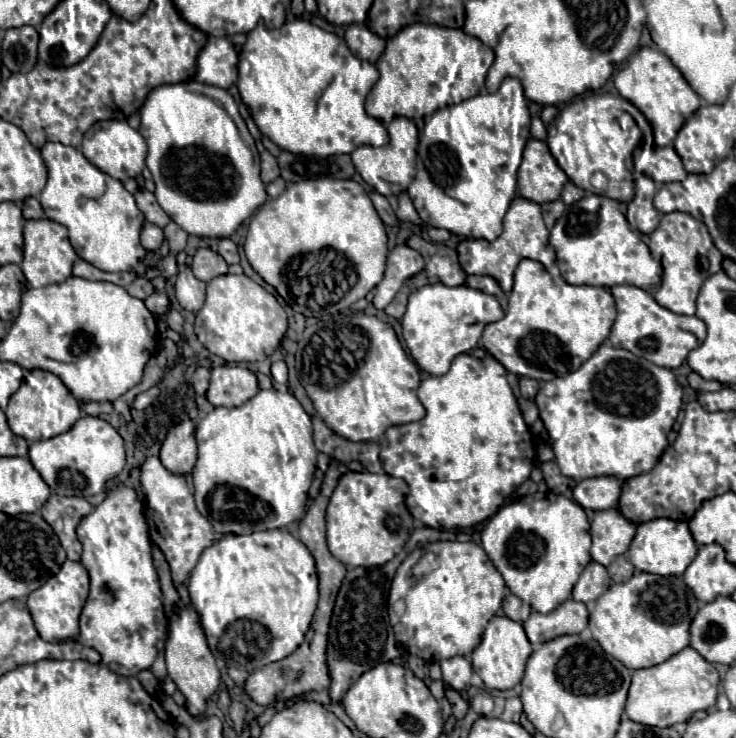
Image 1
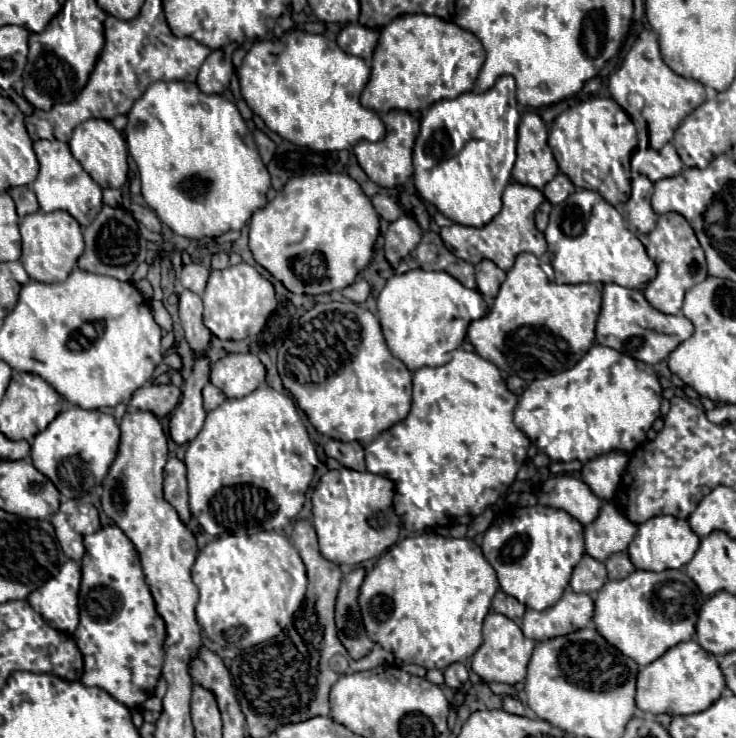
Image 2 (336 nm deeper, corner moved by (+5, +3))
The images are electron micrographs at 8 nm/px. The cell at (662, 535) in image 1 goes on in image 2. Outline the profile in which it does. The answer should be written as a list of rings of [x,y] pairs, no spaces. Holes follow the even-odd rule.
[[[658,515],[650,521],[638,525],[638,533],[628,547],[630,561],[636,569],[642,571],[666,571],[666,569],[680,569],[684,567],[696,553],[700,537],[690,529],[686,519],[678,519],[672,515]]]

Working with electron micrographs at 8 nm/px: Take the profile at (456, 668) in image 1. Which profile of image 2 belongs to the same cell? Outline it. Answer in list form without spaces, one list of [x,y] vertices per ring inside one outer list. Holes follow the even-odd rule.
[[[452,663],[446,671],[444,671],[444,679],[446,685],[452,689],[458,689],[462,683],[468,681],[468,669],[462,663]]]

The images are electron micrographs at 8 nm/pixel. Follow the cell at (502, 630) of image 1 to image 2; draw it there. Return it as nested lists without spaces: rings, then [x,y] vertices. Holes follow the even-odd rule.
[[[488,613],[484,619],[484,643],[480,645],[480,649],[474,653],[472,657],[472,671],[476,675],[480,675],[486,683],[520,683],[526,677],[526,665],[530,661],[532,649],[534,649],[534,641],[524,637],[520,627],[516,625],[516,621],[500,615],[500,613]]]

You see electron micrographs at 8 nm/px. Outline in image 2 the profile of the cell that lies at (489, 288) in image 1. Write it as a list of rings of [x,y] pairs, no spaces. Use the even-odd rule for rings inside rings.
[[[484,259],[476,265],[476,285],[484,297],[496,297],[504,279],[506,273],[500,267],[496,267],[492,261]]]

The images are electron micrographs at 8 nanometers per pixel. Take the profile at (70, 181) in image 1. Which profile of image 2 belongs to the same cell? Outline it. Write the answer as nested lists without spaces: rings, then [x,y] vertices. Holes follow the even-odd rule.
[[[36,141],[34,151],[40,163],[40,173],[32,185],[42,211],[68,211],[82,227],[90,225],[102,209],[102,187],[90,179],[90,175],[74,161],[70,147],[62,141]]]

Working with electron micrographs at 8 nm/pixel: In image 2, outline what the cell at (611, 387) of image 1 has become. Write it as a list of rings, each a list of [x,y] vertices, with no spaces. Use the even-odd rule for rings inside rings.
[[[592,345],[572,369],[532,381],[514,411],[514,423],[552,461],[578,459],[584,463],[594,457],[600,457],[602,453],[612,453],[616,449],[622,449],[624,453],[634,451],[642,441],[648,439],[646,433],[660,417],[660,403],[662,385],[652,365],[646,365],[644,361],[634,361],[632,357],[622,355],[610,347]]]

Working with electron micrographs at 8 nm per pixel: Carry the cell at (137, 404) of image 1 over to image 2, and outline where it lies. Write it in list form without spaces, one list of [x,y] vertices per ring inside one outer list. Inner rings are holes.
[[[148,383],[142,389],[134,391],[130,399],[130,409],[136,411],[150,411],[158,417],[164,417],[174,411],[180,401],[180,389],[174,385],[154,385]]]

